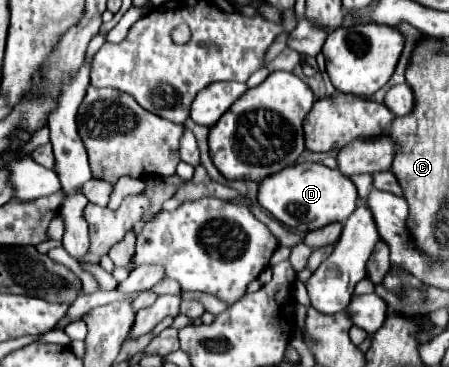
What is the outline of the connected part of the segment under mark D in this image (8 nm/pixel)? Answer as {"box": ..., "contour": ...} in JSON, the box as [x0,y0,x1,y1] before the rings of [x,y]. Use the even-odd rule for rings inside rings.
{"box":[257,163,357,233],"contour":[[[303,163],[263,179],[259,183],[257,201],[291,231],[307,233],[331,223],[345,223],[347,217],[357,209],[357,189],[353,181],[341,175],[337,169],[329,169],[321,163]]]}

